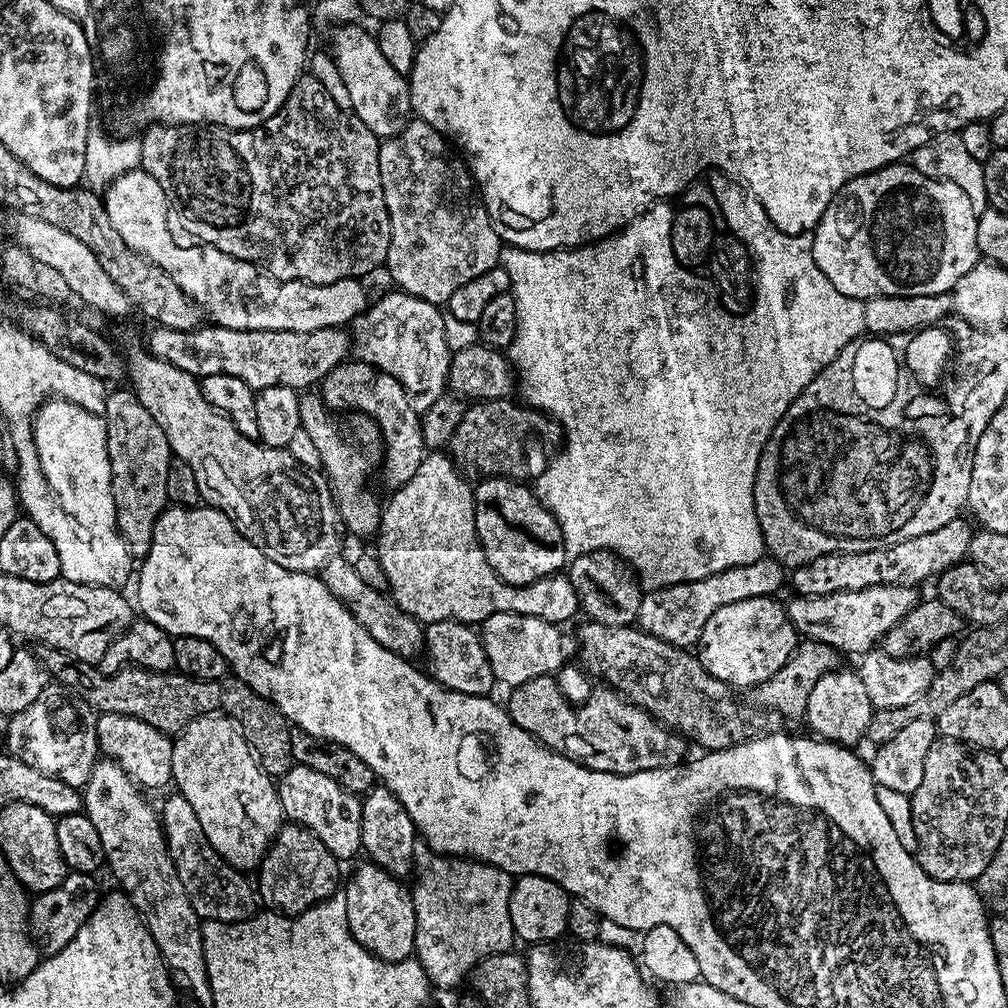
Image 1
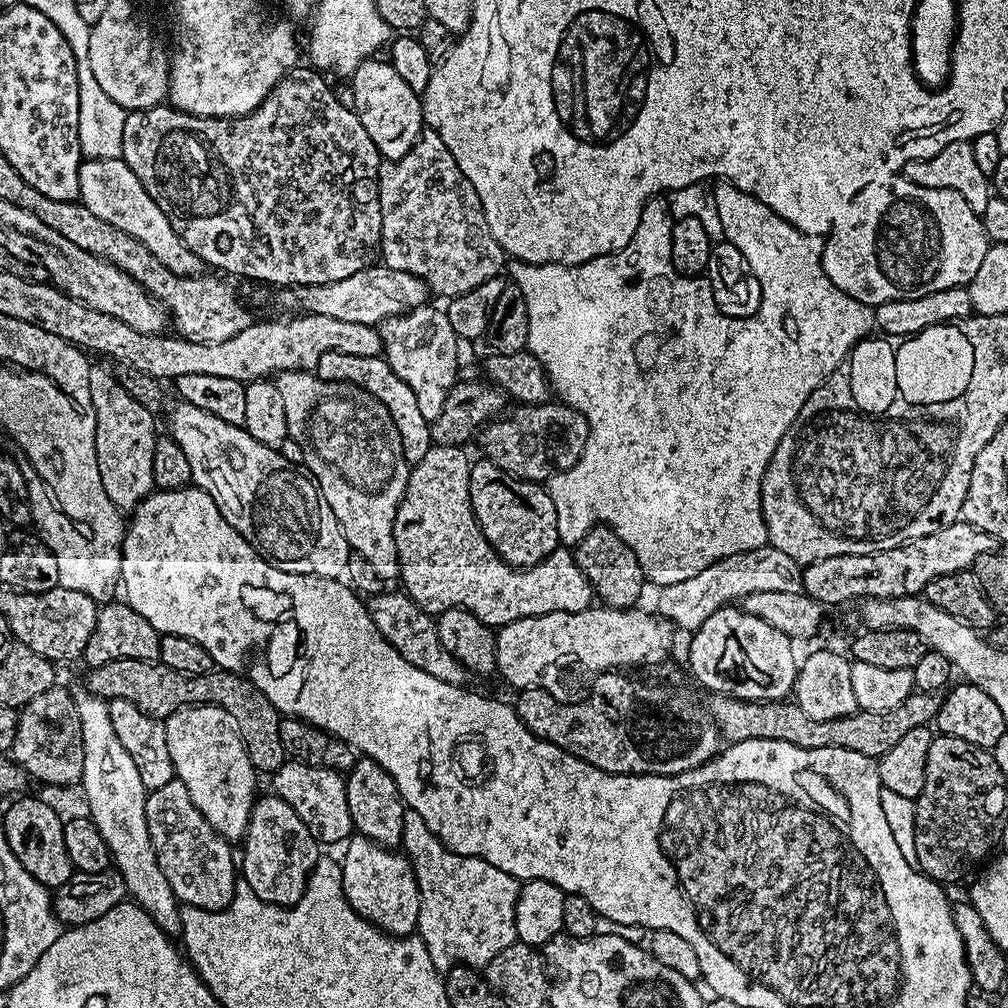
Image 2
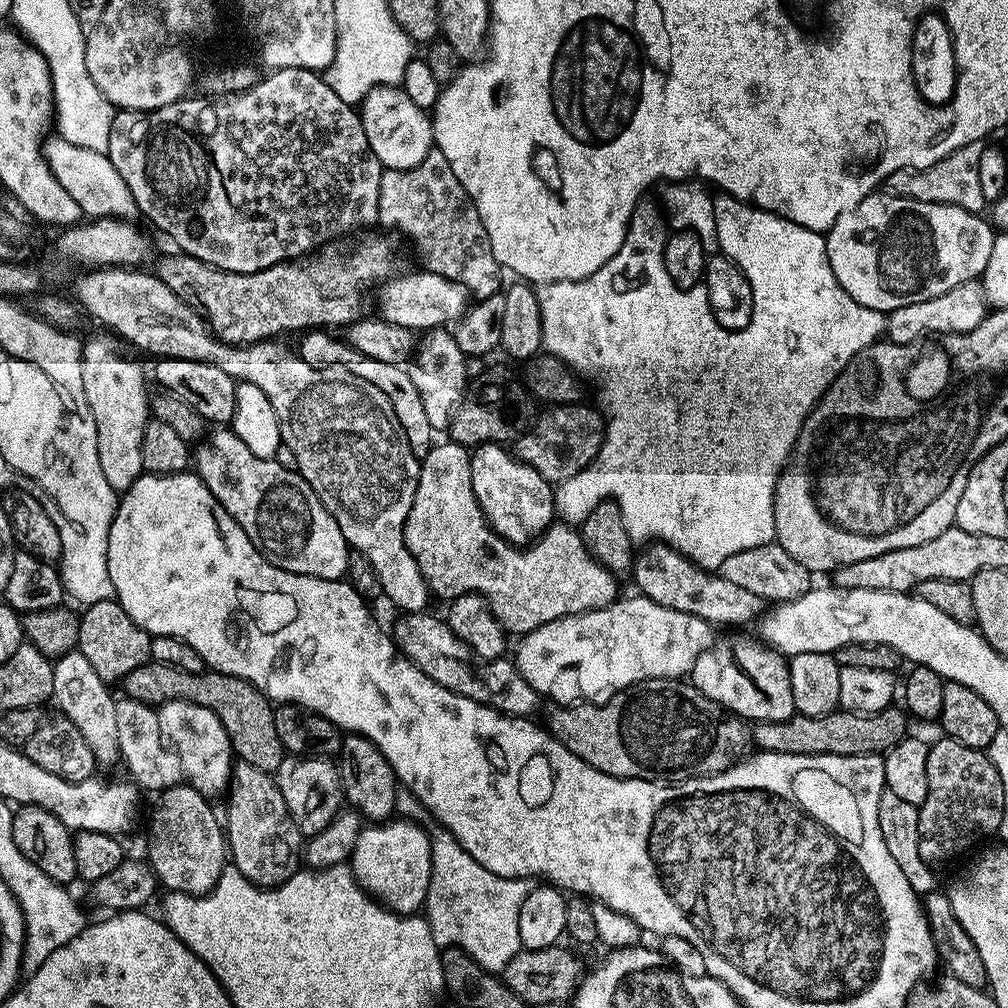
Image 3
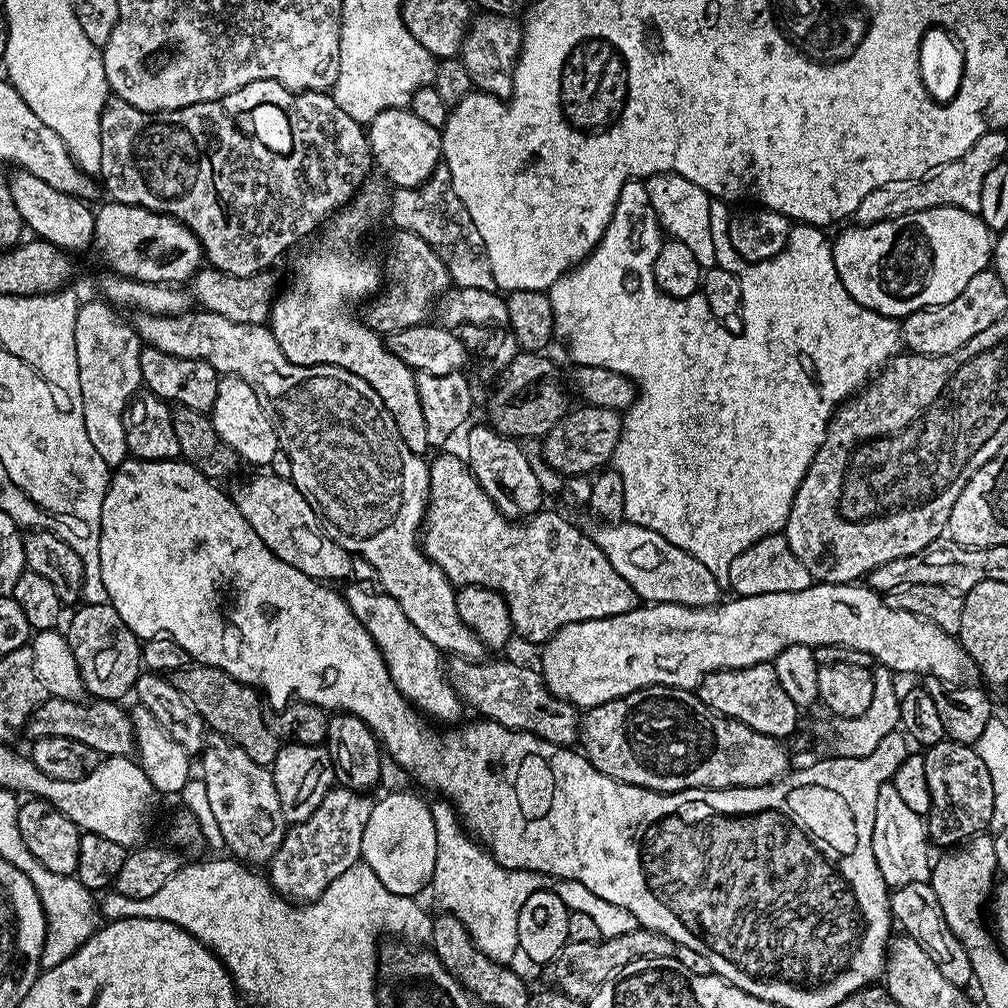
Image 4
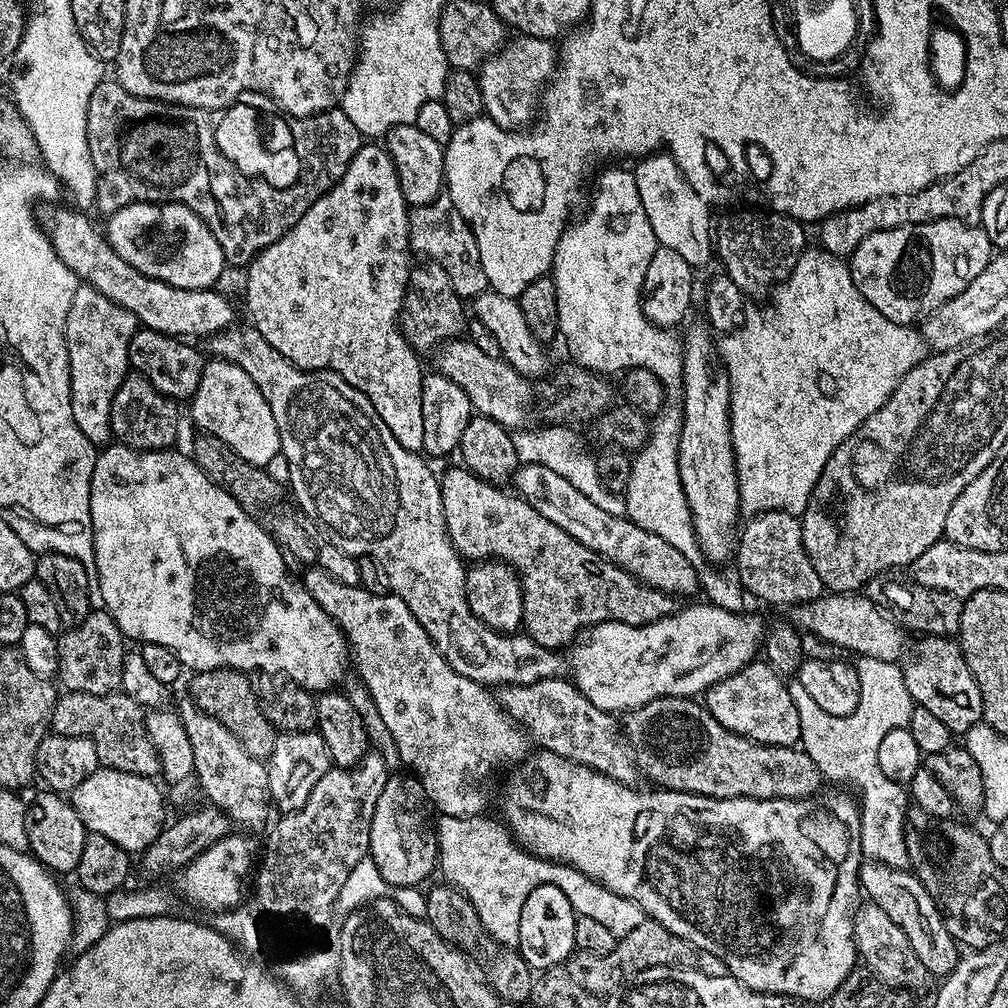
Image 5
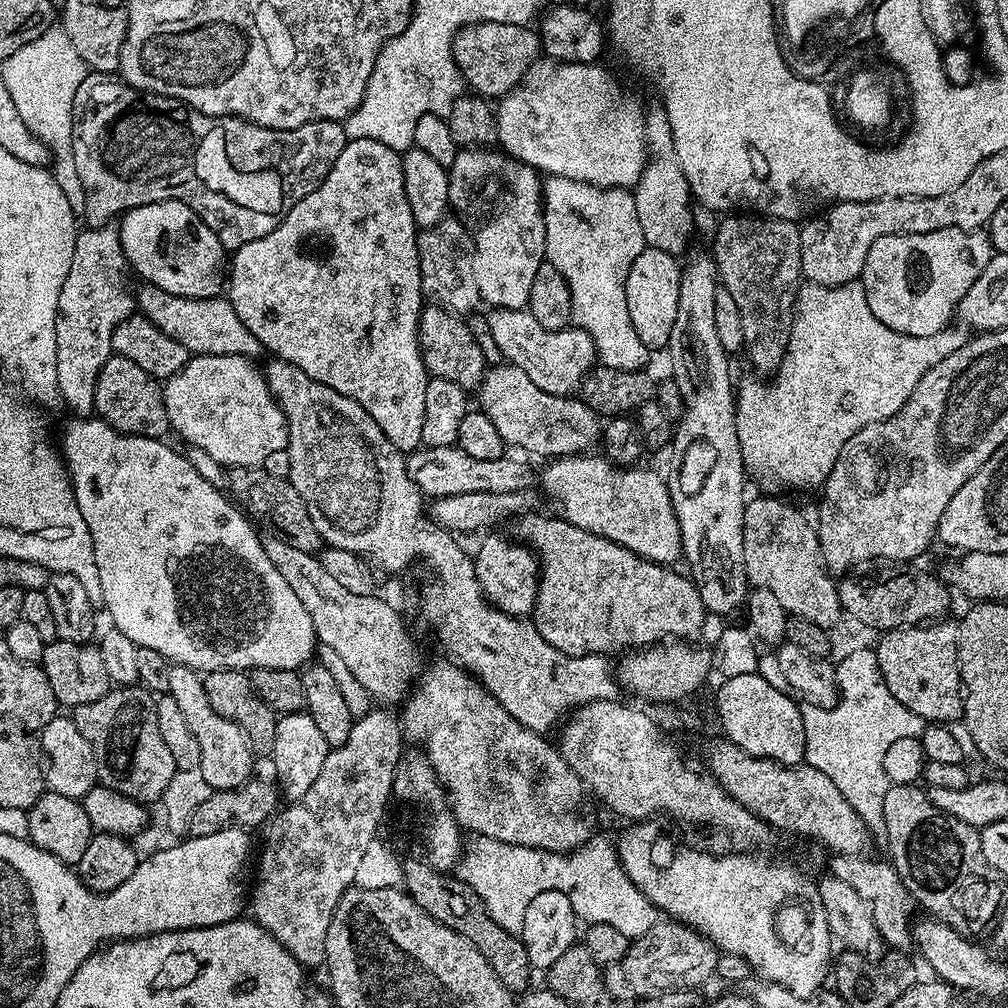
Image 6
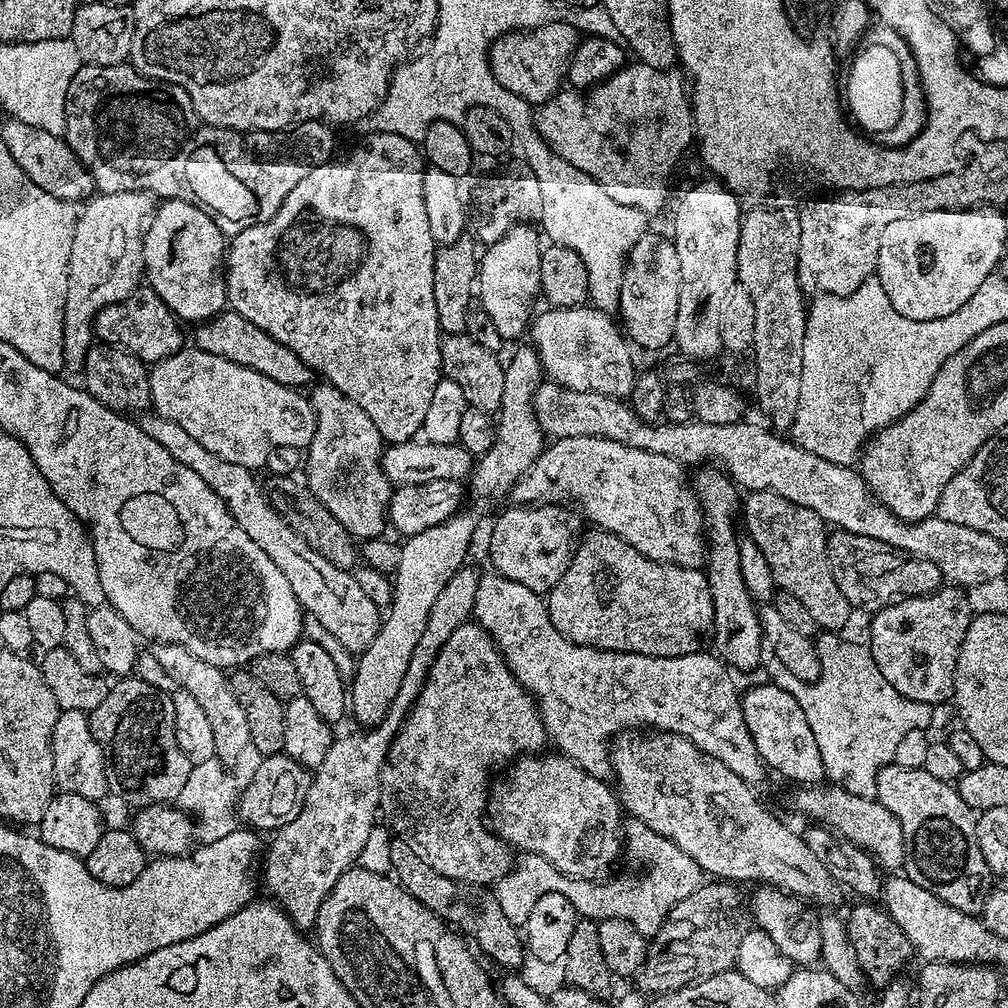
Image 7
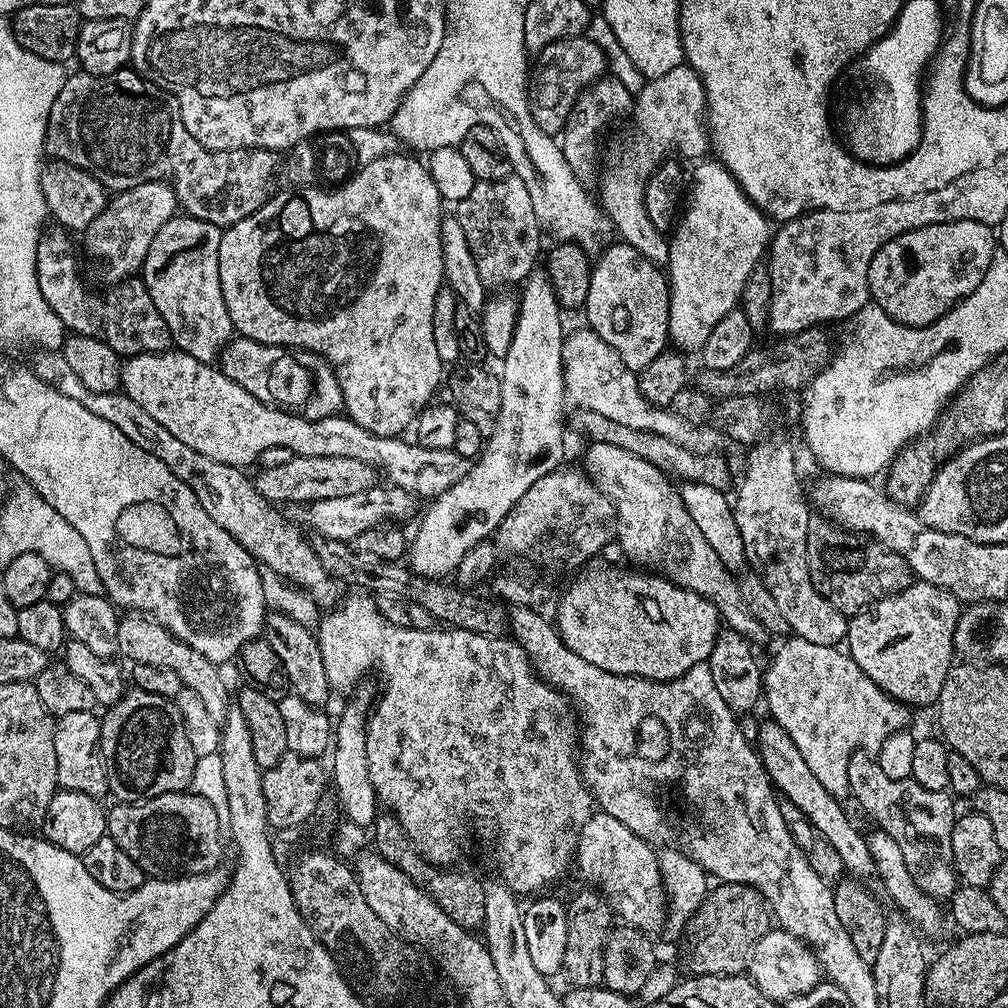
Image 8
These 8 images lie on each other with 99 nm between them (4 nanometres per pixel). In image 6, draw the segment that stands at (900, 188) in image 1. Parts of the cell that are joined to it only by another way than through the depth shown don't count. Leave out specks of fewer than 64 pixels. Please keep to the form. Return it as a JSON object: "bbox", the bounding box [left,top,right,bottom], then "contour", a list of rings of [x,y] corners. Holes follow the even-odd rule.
{"bbox":[858,228,993,340],"contour":[[[947,228],[926,234],[883,236],[874,242],[874,246],[870,246],[864,271],[860,273],[858,280],[864,285],[866,302],[870,310],[874,310],[874,318],[878,318],[878,322],[890,326],[892,332],[906,334],[917,340],[927,340],[934,334],[945,331],[953,323],[958,302],[962,302],[966,290],[974,286],[978,274],[986,270],[993,255],[992,241],[980,230]]]}

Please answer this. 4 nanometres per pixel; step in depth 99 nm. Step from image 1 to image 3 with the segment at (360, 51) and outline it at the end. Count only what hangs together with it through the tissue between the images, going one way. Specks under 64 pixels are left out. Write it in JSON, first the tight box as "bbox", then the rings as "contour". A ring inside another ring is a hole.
{"bbox":[358,84,434,170],"contour":[[[381,84],[370,90],[358,105],[362,130],[366,130],[366,142],[378,158],[381,169],[410,170],[434,150],[432,138],[432,117],[410,98],[406,98],[403,87]]]}

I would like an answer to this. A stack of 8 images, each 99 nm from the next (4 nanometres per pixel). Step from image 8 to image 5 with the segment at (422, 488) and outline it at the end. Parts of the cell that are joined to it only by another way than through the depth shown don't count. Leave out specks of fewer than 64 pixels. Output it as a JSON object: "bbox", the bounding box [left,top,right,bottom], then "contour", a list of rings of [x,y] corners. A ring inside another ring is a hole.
{"bbox":[190,359,280,466],"contour":[[[209,359],[202,370],[202,378],[198,382],[198,390],[190,397],[192,404],[192,420],[200,427],[201,433],[216,436],[238,458],[246,458],[246,462],[267,466],[270,458],[280,452],[278,426],[274,422],[274,414],[270,414],[270,406],[266,398],[262,398],[262,390],[238,366],[228,360]]]}

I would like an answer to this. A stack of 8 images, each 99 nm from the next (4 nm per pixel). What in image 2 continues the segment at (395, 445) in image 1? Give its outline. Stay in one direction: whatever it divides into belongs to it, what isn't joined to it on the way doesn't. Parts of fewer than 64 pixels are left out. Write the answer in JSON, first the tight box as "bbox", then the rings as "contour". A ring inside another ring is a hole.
{"bbox":[314,352,433,460],"contour":[[[327,352],[322,354],[322,358],[318,358],[318,366],[314,371],[316,376],[323,380],[350,382],[354,386],[374,394],[374,398],[378,398],[378,402],[382,402],[382,406],[386,406],[386,410],[390,410],[394,422],[406,426],[407,455],[416,460],[426,458],[426,450],[430,450],[433,446],[431,423],[422,414],[422,410],[418,410],[418,398],[414,394],[414,390],[410,386],[406,386],[406,382],[402,382],[402,378],[398,378],[398,374],[394,374],[394,370],[383,355],[374,358],[354,358],[354,354]]]}

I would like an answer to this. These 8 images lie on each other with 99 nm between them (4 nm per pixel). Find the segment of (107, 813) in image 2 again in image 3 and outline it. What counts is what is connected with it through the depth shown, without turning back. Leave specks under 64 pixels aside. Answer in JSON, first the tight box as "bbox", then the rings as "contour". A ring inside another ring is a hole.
{"bbox":[52,650,120,765],"contour":[[[78,650],[65,652],[63,656],[55,657],[52,665],[54,690],[52,700],[57,704],[59,711],[86,738],[90,750],[94,754],[97,765],[117,763],[120,760],[120,747],[118,746],[118,721],[114,714],[117,697],[112,696],[109,685],[98,674],[94,674],[94,666],[86,662],[86,658]]]}

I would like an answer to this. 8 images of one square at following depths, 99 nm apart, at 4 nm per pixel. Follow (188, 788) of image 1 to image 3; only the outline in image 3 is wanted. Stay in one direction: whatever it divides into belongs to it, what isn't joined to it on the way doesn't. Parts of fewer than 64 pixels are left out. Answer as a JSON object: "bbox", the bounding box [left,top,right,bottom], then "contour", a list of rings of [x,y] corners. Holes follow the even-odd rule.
{"bbox":[156,700,234,798],"contour":[[[168,700],[156,708],[158,726],[164,733],[169,748],[178,754],[182,762],[184,780],[195,787],[204,797],[214,798],[229,787],[234,767],[232,743],[226,734],[226,726],[206,706],[198,706],[185,700]]]}

